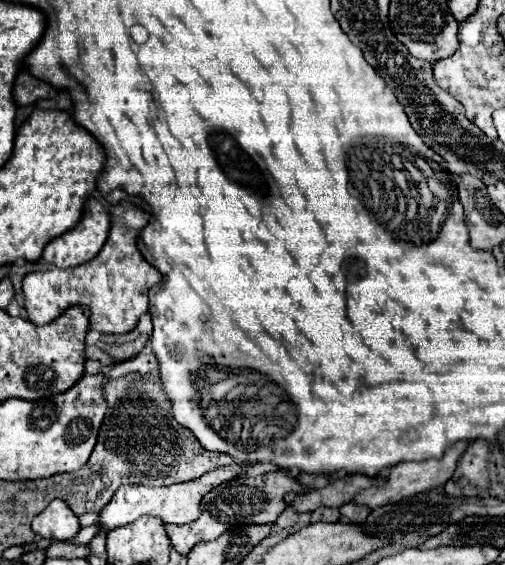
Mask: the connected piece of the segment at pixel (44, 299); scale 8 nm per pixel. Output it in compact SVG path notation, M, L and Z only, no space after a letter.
M130 201L112 205L110 215L110 237L92 261L82 263L80 267L54 267L48 271L28 273L24 277L24 307L32 323L46 325L54 321L68 305L84 305L94 311L94 329L100 333L122 335L136 329L138 319L148 311L148 289L162 279L162 275L146 263L136 247L136 239L152 215Z

